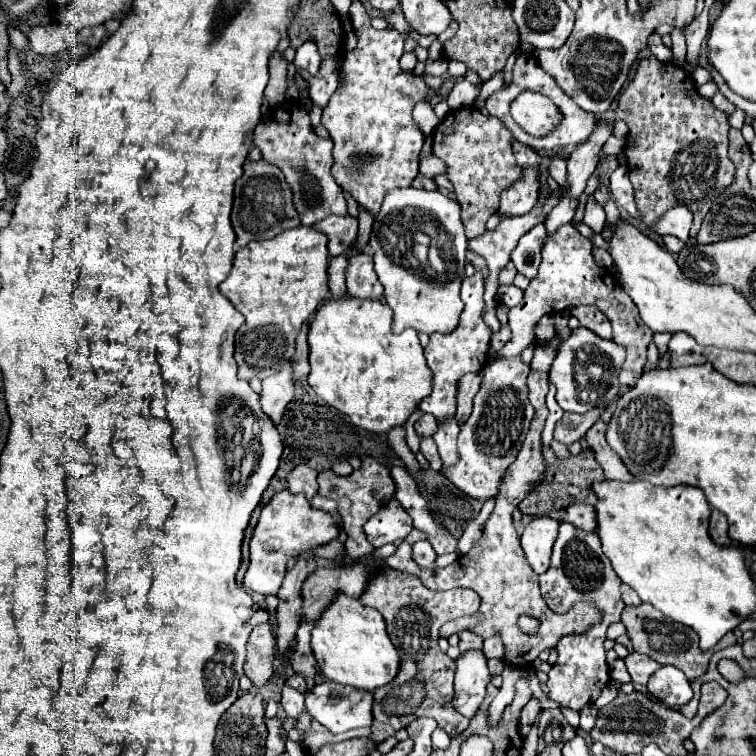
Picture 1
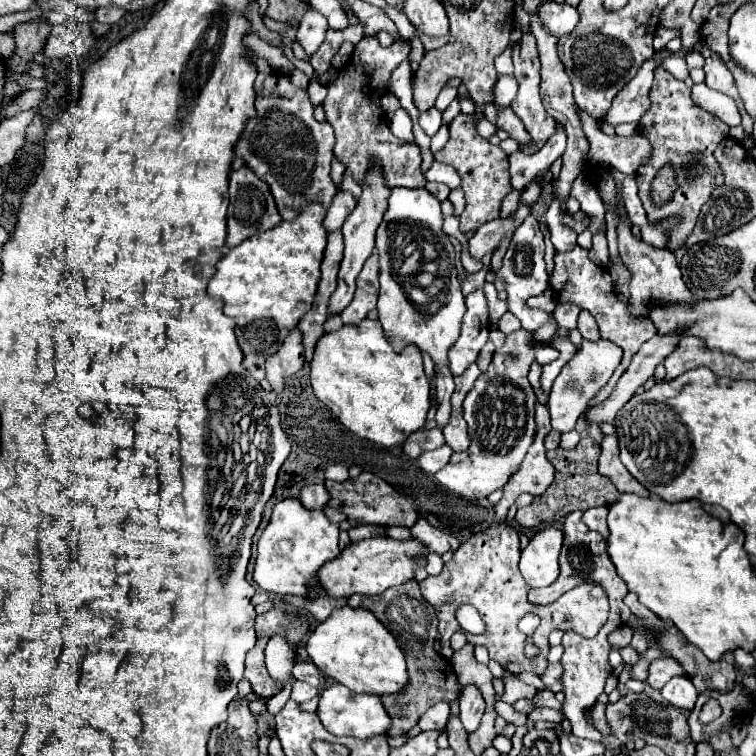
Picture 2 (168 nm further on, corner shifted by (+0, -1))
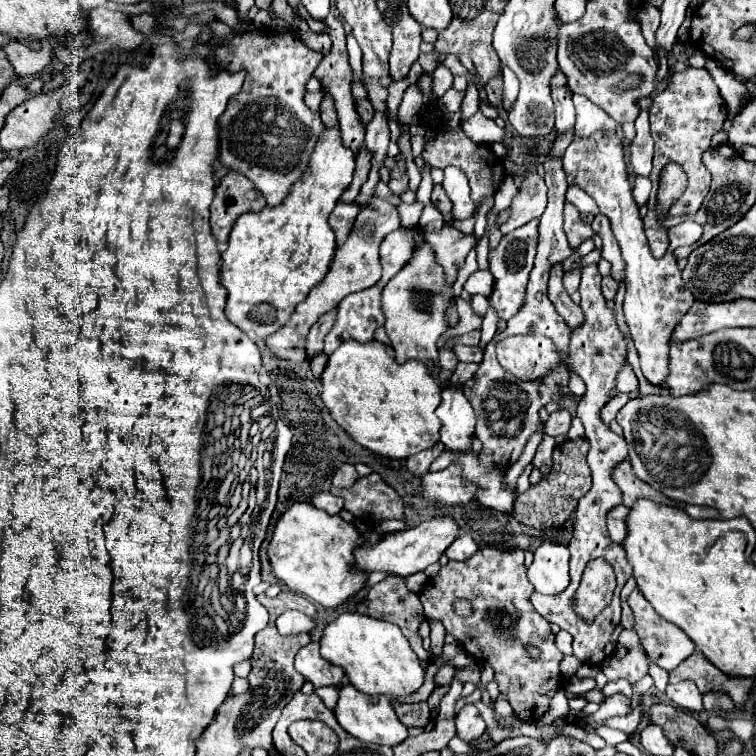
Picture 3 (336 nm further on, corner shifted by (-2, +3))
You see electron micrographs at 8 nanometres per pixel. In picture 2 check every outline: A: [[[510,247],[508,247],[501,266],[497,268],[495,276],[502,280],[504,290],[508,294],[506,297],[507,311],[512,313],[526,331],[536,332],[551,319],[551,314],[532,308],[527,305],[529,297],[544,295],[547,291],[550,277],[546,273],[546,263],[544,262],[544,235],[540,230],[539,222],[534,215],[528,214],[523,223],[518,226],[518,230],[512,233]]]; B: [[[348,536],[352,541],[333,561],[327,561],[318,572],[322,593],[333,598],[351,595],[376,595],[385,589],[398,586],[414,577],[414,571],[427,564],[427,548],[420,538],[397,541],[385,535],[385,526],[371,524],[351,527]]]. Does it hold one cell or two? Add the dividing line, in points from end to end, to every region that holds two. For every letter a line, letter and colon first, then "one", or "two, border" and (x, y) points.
A: one
B: two, border (384, 535), (373, 535), (352, 542)

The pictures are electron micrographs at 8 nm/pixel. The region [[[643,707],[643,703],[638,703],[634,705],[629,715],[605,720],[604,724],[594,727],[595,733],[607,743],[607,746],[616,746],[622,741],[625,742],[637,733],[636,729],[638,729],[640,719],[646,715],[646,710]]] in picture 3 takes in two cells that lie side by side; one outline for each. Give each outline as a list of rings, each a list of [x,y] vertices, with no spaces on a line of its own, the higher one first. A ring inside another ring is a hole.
[[[638,703],[637,705],[634,705],[634,708],[629,715],[611,717],[605,720],[604,725],[622,731],[626,733],[626,735],[632,737],[637,733],[636,729],[638,729],[638,724],[641,721],[640,719],[646,715],[646,710],[643,707],[643,703]]]
[[[604,724],[596,725],[594,730],[595,733],[607,743],[607,746],[616,746],[619,743],[622,743],[622,741],[625,742],[630,738],[630,736],[626,735],[626,733],[607,727]]]

